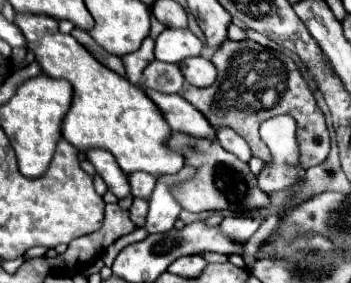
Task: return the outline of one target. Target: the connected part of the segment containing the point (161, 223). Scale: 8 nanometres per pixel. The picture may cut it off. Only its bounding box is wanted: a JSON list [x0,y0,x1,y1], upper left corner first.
[144,166,194,234]

